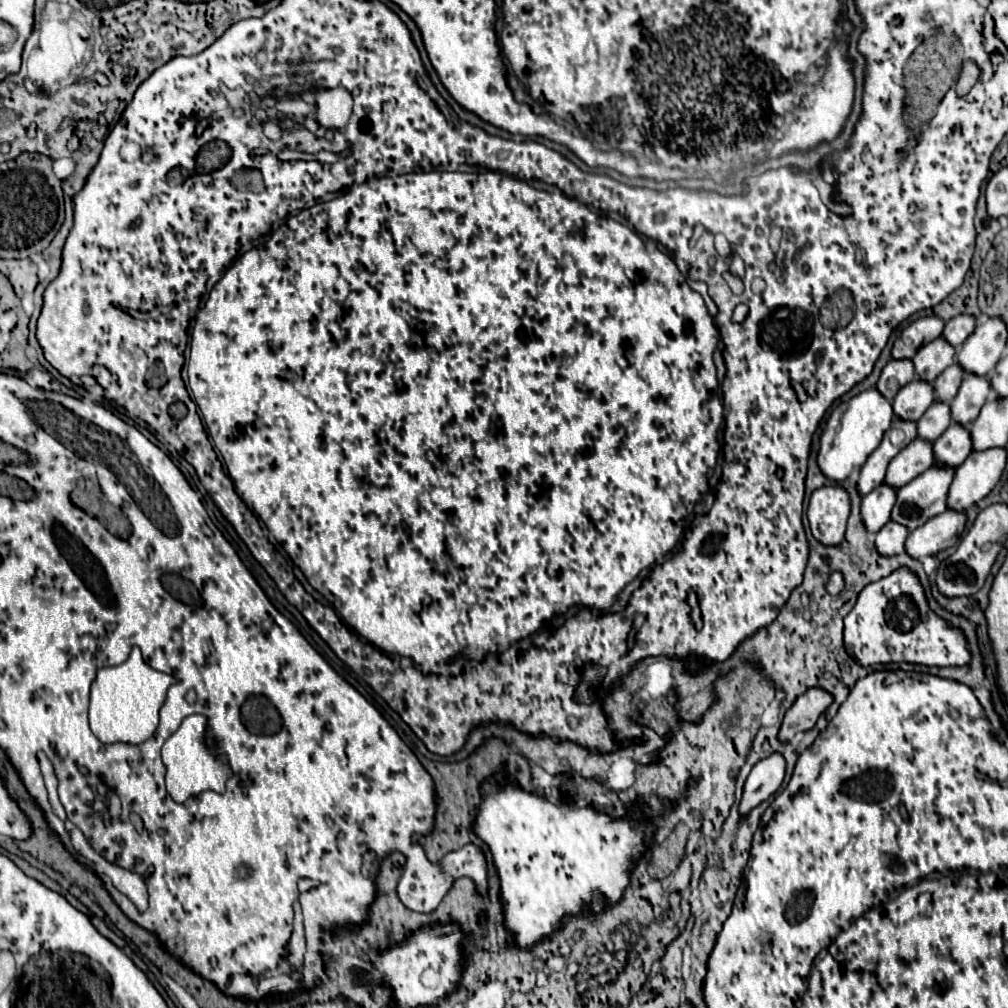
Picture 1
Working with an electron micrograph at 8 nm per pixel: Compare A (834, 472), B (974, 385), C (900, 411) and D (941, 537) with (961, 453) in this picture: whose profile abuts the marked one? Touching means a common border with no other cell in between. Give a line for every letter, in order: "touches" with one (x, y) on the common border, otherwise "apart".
A: apart
B: touches (960, 424)
C: apart
D: apart

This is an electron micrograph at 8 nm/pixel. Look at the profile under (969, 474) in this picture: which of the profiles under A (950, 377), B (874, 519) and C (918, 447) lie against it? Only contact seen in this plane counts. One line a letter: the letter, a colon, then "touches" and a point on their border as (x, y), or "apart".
A: apart
B: apart
C: apart

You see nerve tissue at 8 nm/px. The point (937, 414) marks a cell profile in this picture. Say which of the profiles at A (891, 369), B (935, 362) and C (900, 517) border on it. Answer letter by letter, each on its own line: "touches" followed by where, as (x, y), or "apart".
A: apart
B: apart
C: apart

